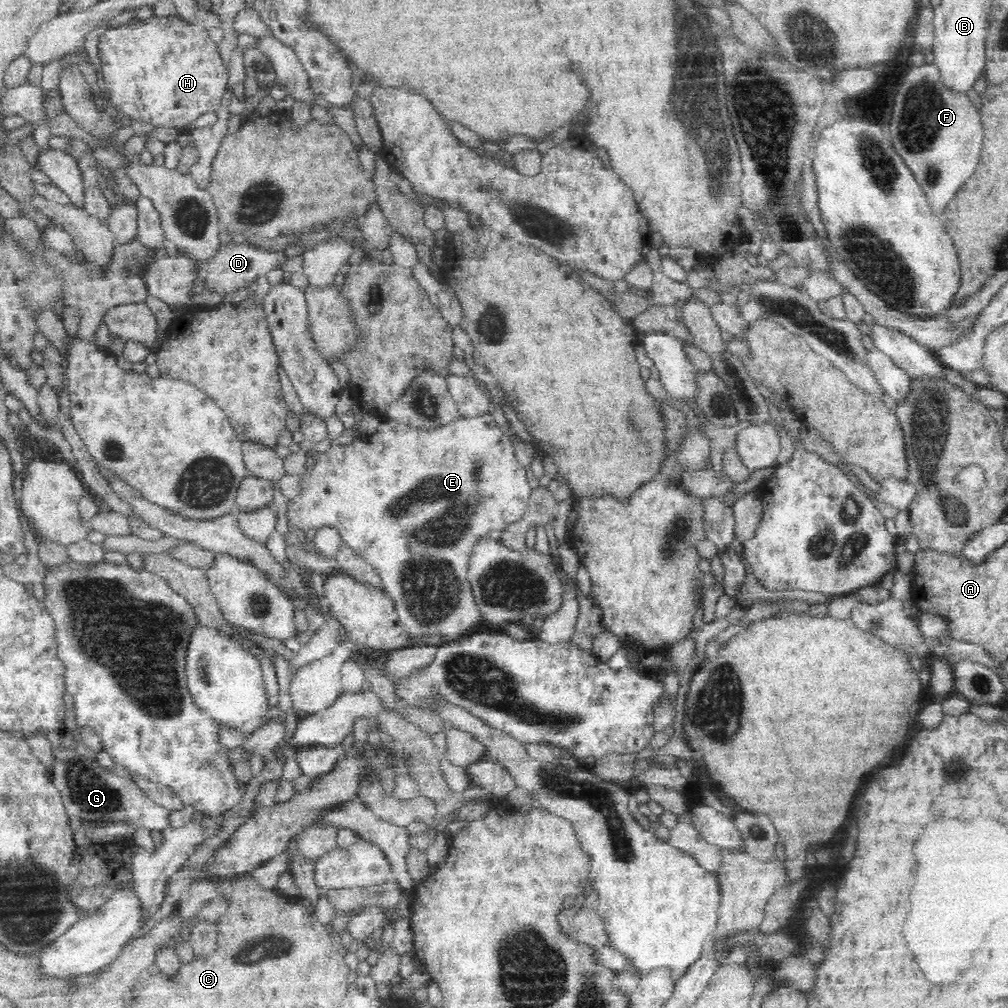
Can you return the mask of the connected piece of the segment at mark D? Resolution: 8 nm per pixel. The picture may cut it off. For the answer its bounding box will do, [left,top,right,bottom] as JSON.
[192,240,288,298]

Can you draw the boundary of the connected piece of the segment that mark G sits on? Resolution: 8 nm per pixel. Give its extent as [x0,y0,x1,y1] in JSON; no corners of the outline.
[52,746,172,831]

